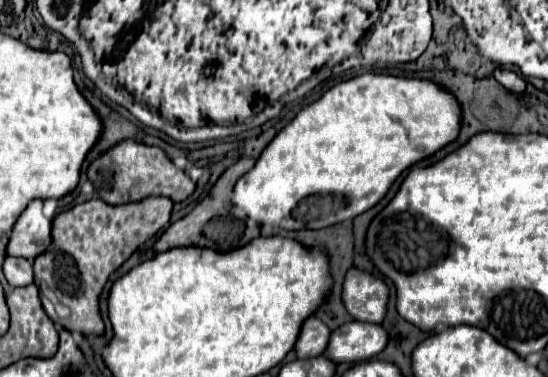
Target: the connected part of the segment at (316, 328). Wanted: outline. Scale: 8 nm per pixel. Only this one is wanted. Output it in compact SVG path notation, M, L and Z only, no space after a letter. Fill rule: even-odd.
M307 318L301 326L301 332L297 336L297 342L293 346L297 358L311 358L319 356L323 346L327 346L327 334L331 330L317 318Z

